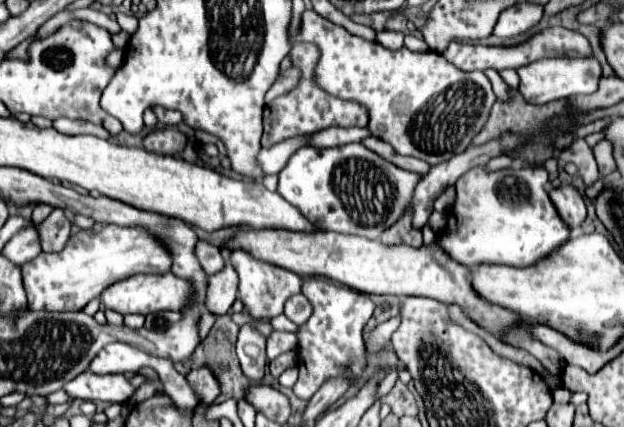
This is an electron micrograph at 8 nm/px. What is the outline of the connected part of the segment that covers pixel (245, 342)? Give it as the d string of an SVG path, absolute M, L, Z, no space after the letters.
M249 324L241 326L239 338L237 338L237 356L243 368L243 374L249 378L249 382L259 384L265 376L265 338L257 334L257 330L251 330Z

